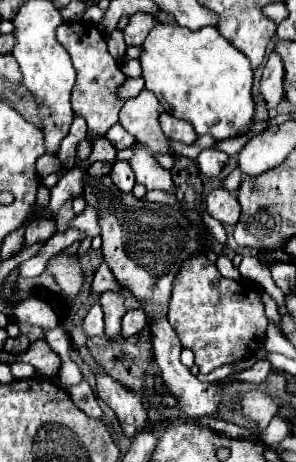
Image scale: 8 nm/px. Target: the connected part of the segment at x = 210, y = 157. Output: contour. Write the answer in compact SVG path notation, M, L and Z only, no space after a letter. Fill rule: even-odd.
M205 149L199 157L197 157L197 165L203 177L219 177L225 163L229 161L229 155L217 149Z

